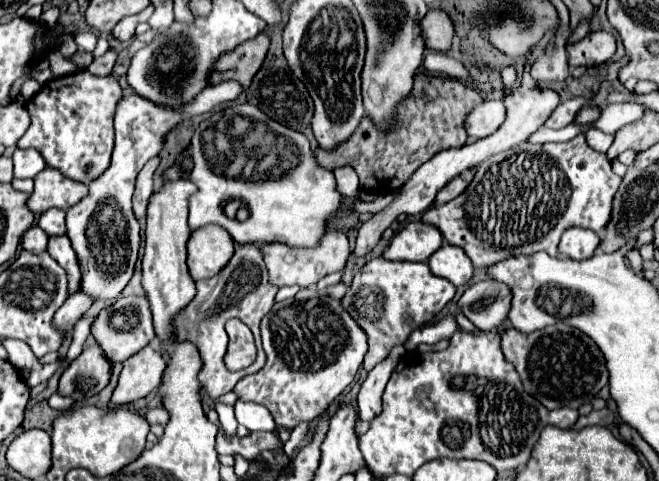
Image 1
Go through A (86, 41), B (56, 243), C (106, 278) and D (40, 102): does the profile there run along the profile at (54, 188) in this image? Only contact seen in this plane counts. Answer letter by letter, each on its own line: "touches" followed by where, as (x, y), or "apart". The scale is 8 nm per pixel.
A: apart
B: apart
C: touches (80, 199)
D: touches (66, 175)

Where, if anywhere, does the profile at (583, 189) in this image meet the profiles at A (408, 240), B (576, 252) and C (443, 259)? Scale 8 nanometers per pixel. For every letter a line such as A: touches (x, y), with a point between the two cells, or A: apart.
A: touches (437, 229)
B: touches (560, 237)
C: touches (463, 251)

